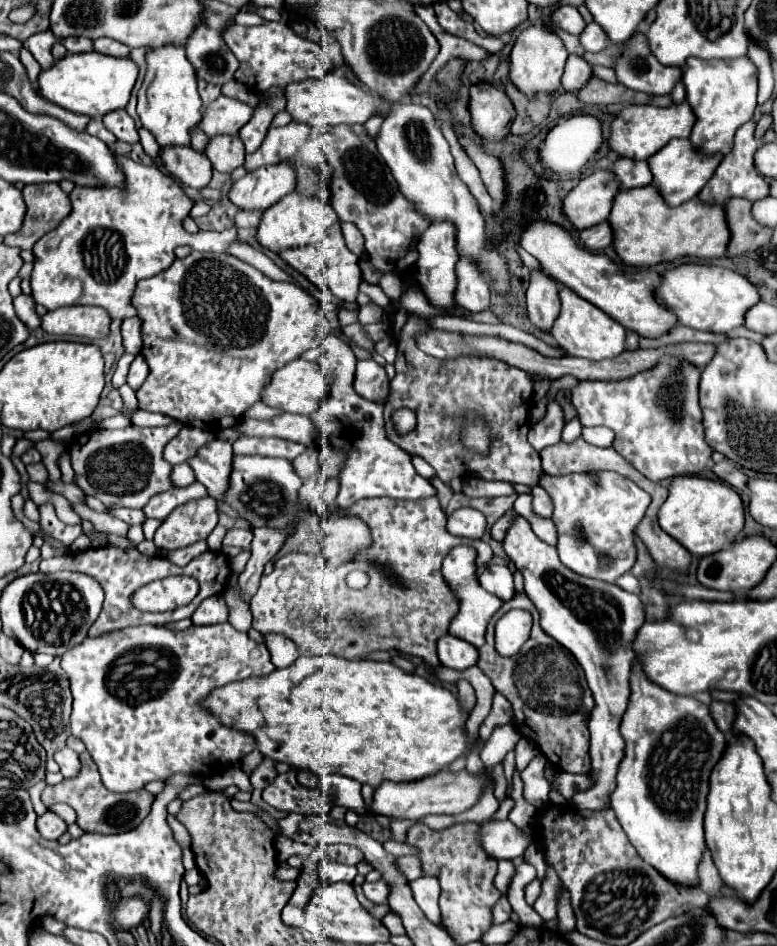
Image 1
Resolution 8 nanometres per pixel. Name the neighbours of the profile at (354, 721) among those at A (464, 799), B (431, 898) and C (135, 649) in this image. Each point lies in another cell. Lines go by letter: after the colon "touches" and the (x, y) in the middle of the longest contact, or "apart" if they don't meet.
A: touches (411, 780)
B: apart
C: touches (222, 722)

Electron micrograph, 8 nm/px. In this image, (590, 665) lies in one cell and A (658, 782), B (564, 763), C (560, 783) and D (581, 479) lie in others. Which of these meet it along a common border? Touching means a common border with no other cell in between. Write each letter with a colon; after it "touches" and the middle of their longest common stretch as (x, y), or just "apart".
A: touches (621, 733)
B: touches (545, 631)
C: touches (582, 790)
D: touches (576, 572)

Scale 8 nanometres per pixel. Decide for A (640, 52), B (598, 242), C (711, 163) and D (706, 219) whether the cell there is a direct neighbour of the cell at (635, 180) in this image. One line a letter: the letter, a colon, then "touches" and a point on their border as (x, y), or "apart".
A: apart
B: apart
C: touches (650, 170)
D: touches (635, 187)

